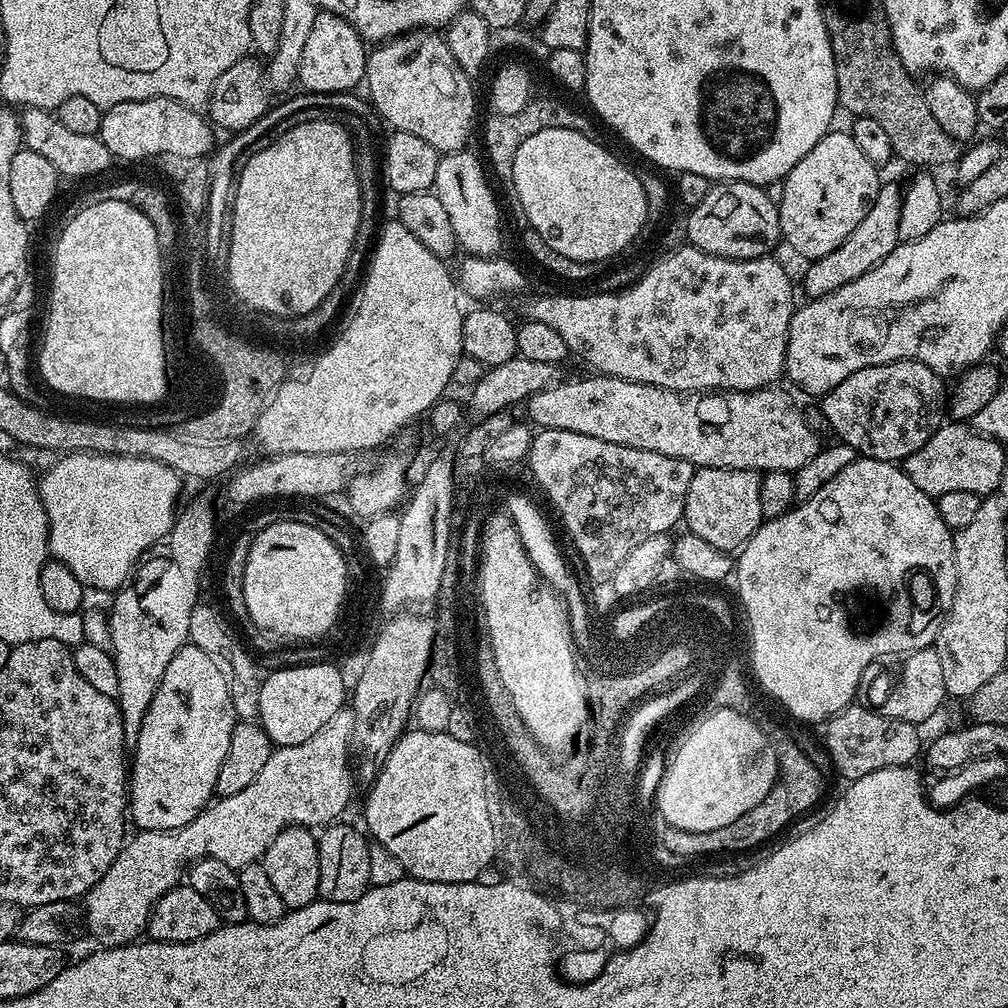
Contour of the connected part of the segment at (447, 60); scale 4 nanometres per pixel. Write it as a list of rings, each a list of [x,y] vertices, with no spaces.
[[[413,30],[377,43],[368,53],[364,80],[377,114],[389,124],[389,129],[415,134],[422,142],[430,142],[430,146],[441,154],[463,152],[469,147],[468,139],[476,128],[474,80],[464,73],[458,62],[454,62],[454,54],[448,52],[447,39],[439,31]]]

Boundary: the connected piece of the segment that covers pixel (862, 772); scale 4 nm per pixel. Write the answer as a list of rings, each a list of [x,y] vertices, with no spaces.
[[[853,702],[834,714],[823,725],[824,748],[832,759],[832,764],[851,782],[876,770],[887,768],[906,768],[913,763],[916,755],[921,755],[921,729],[910,722],[895,720],[885,716],[883,711],[863,708],[860,702]]]

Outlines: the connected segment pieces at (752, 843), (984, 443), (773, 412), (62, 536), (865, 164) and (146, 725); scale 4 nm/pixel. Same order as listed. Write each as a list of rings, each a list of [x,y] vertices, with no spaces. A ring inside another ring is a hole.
[[[795,739],[791,744],[780,744],[780,757],[776,759],[778,771],[775,786],[754,810],[750,810],[738,822],[734,822],[729,828],[709,832],[687,832],[664,826],[660,832],[667,845],[671,849],[691,853],[695,858],[716,858],[721,854],[751,853],[759,849],[759,844],[764,844],[771,836],[778,835],[791,820],[796,820],[803,812],[810,811],[824,792],[824,776],[820,773],[819,766],[800,748],[801,745]]]
[[[944,422],[921,449],[902,461],[902,467],[910,482],[930,497],[965,491],[983,498],[996,492],[1002,482],[1004,448],[1001,441],[983,436],[967,423]]]
[[[588,374],[585,380],[569,384],[557,382],[552,387],[534,394],[526,402],[528,416],[537,429],[574,430],[602,438],[602,442],[618,442],[618,446],[634,446],[638,450],[654,450],[690,462],[696,468],[737,468],[761,474],[784,471],[794,474],[810,458],[820,453],[822,440],[803,420],[801,405],[796,405],[780,386],[759,388],[753,392],[701,392],[689,394],[669,388],[630,382],[613,376]]]
[[[69,452],[61,455],[52,464],[52,472],[48,472],[38,480],[42,506],[48,515],[48,551],[51,559],[62,562],[62,566],[70,566],[70,571],[78,582],[84,584],[85,589],[101,588],[102,591],[111,593],[113,590],[119,590],[129,583],[128,575],[132,572],[132,567],[136,564],[136,559],[147,550],[151,544],[156,544],[165,539],[168,533],[172,531],[172,523],[176,521],[178,515],[178,504],[176,508],[176,499],[180,496],[180,483],[182,477],[179,472],[175,472],[170,466],[162,462],[154,462],[150,458],[126,458],[125,456],[106,456],[102,452]]]
[[[830,130],[823,136],[818,146],[814,146],[814,150],[810,150],[810,154],[806,154],[806,158],[802,158],[802,162],[798,162],[798,166],[794,166],[794,170],[790,170],[790,174],[782,181],[784,193],[782,202],[778,205],[780,234],[783,243],[788,243],[798,255],[805,256],[805,261],[808,262],[820,260],[842,246],[854,228],[866,217],[882,183],[882,177],[876,173],[879,172],[877,165],[862,155],[862,150],[858,150],[851,134],[836,131]]]
[[[190,642],[185,644],[170,658],[170,666],[166,666],[166,674],[162,674],[162,682],[158,682],[154,702],[150,702],[150,710],[146,710],[146,718],[142,718],[142,730],[138,730],[134,745],[136,757],[130,760],[130,820],[137,824],[137,829],[181,828],[194,822],[197,814],[212,803],[218,770],[222,770],[226,750],[230,750],[230,734],[234,734],[237,722],[222,670],[218,670],[206,650],[198,650],[198,646]]]

